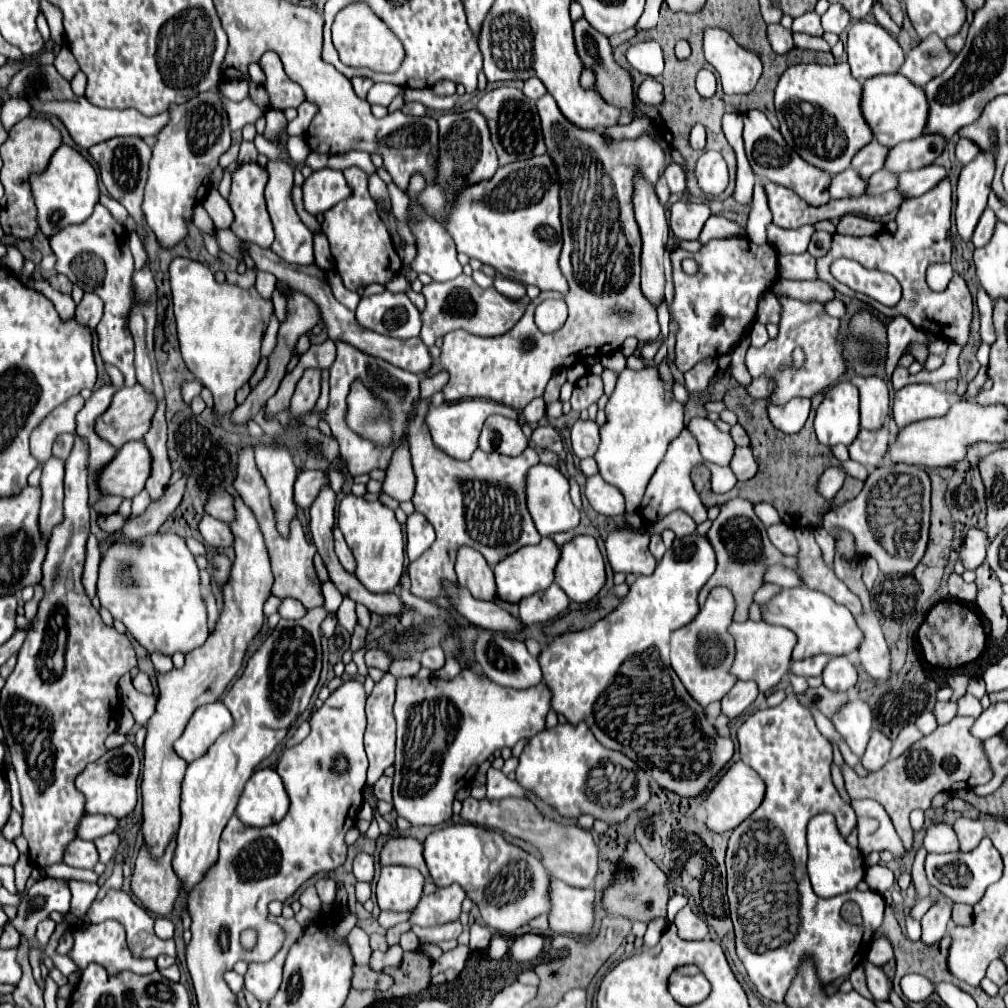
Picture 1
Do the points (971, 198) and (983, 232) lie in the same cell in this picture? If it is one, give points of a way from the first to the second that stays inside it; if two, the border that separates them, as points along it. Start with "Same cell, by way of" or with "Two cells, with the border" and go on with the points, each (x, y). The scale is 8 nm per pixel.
Two cells, with the border (971, 243), (974, 230), (987, 207)

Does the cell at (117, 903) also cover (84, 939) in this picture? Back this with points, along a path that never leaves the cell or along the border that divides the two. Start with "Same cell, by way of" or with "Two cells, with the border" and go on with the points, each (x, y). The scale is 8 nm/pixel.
Two cells, with the border (92, 923), (102, 923), (109, 919), (116, 920), (116, 922), (119, 922), (124, 927), (125, 939), (133, 957), (136, 957), (137, 959), (156, 959)

